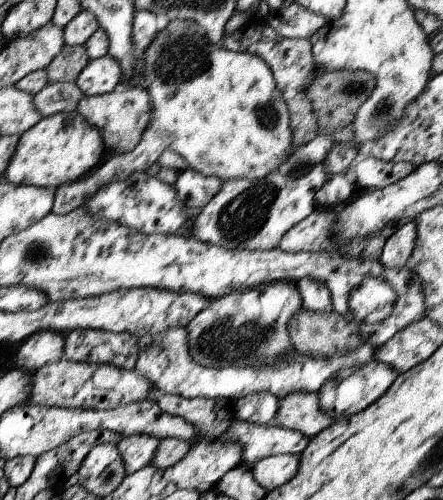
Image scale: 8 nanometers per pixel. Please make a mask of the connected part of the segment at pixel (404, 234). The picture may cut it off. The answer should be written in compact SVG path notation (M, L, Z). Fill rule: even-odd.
M411 222L397 230L383 246L380 260L387 268L400 268L407 263L411 252L414 252L417 240L417 224Z

